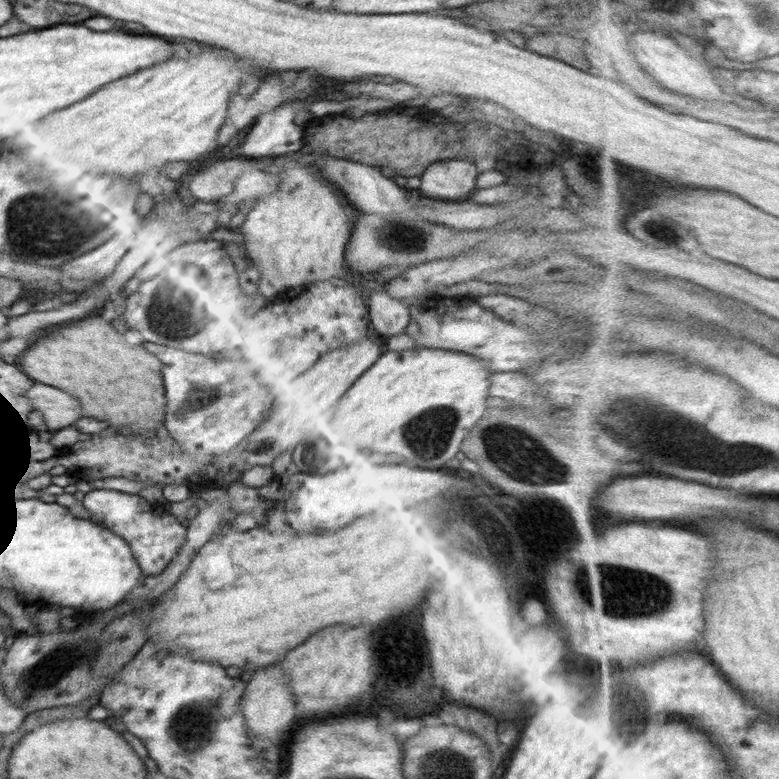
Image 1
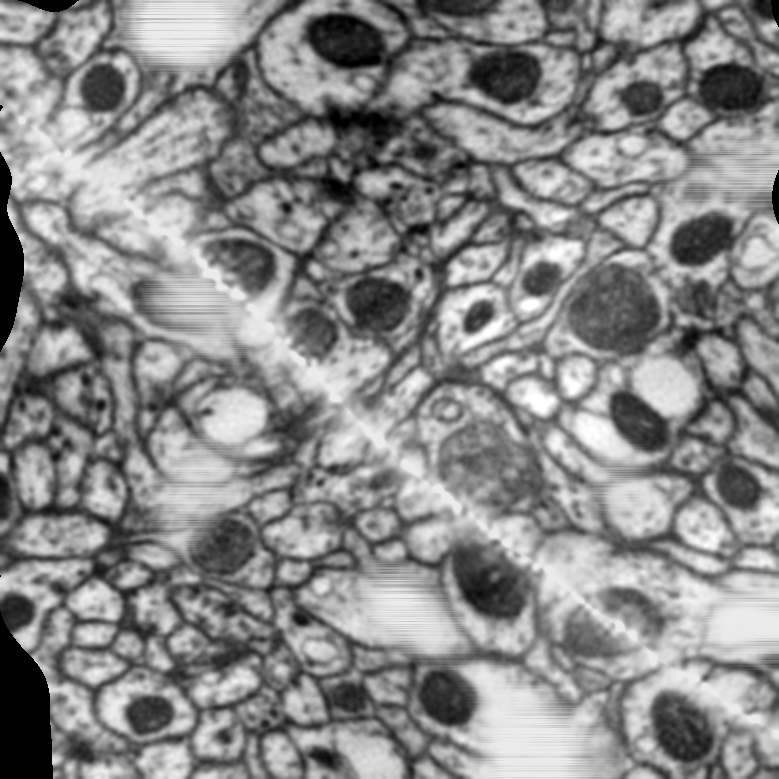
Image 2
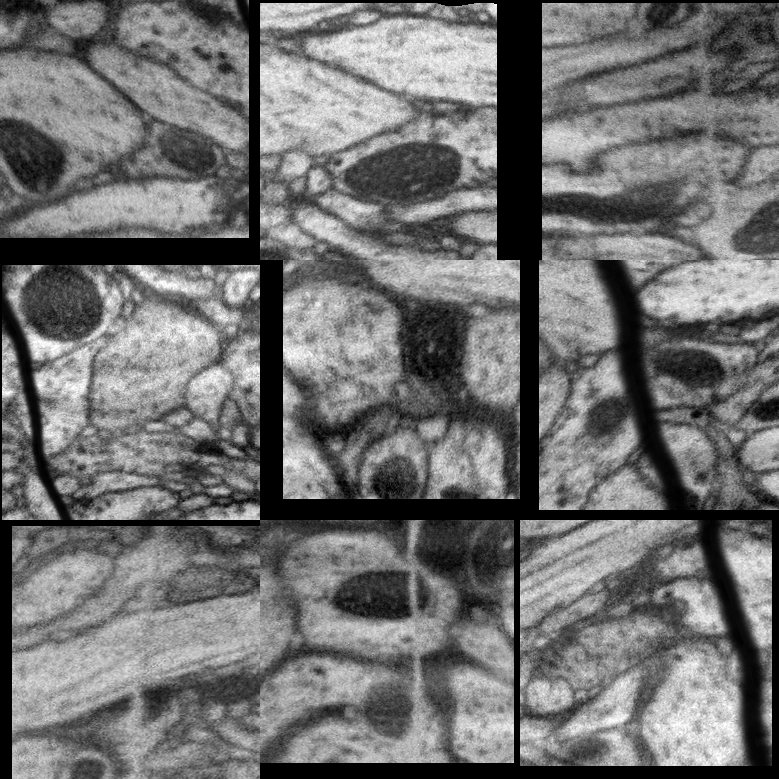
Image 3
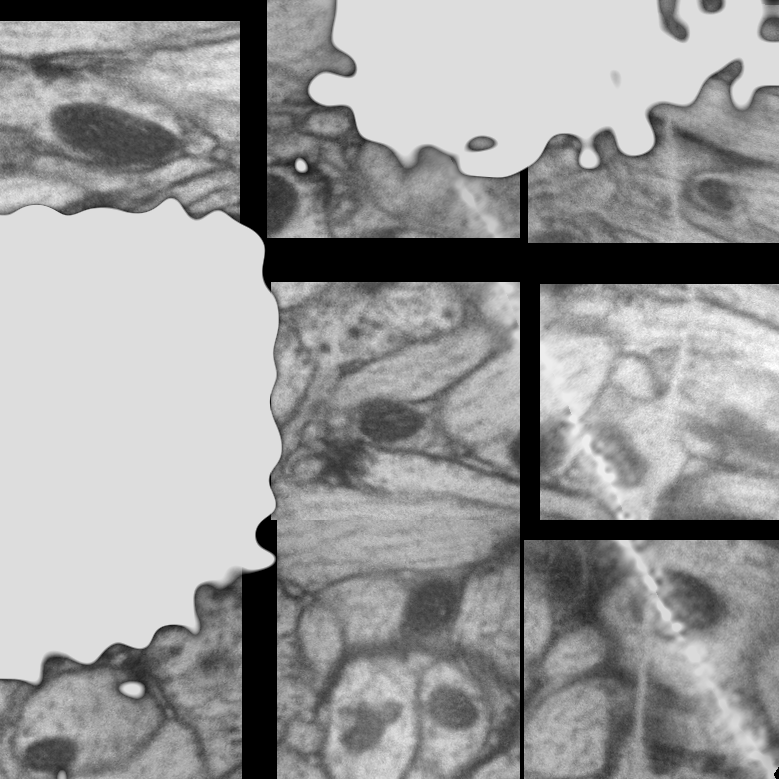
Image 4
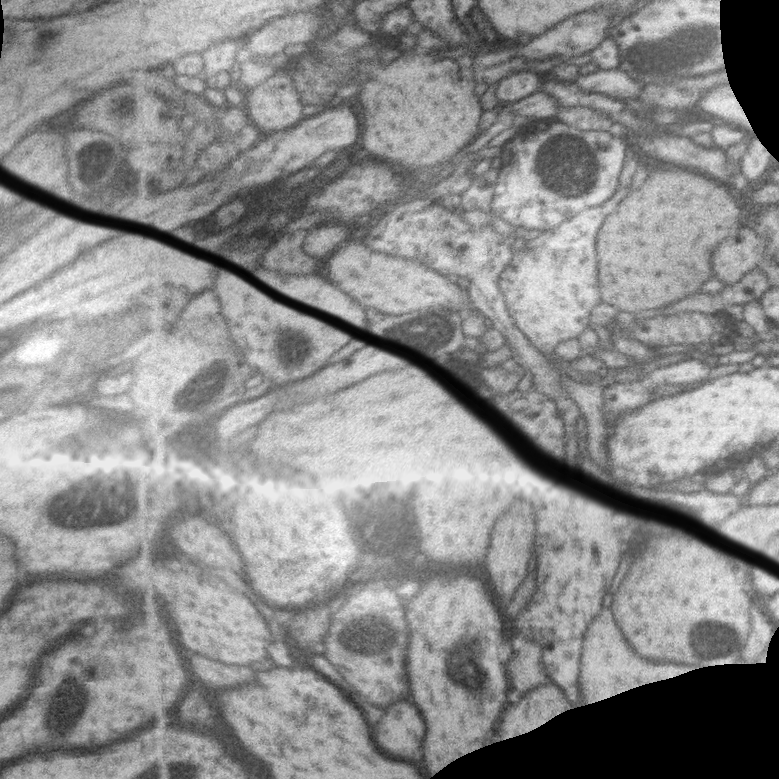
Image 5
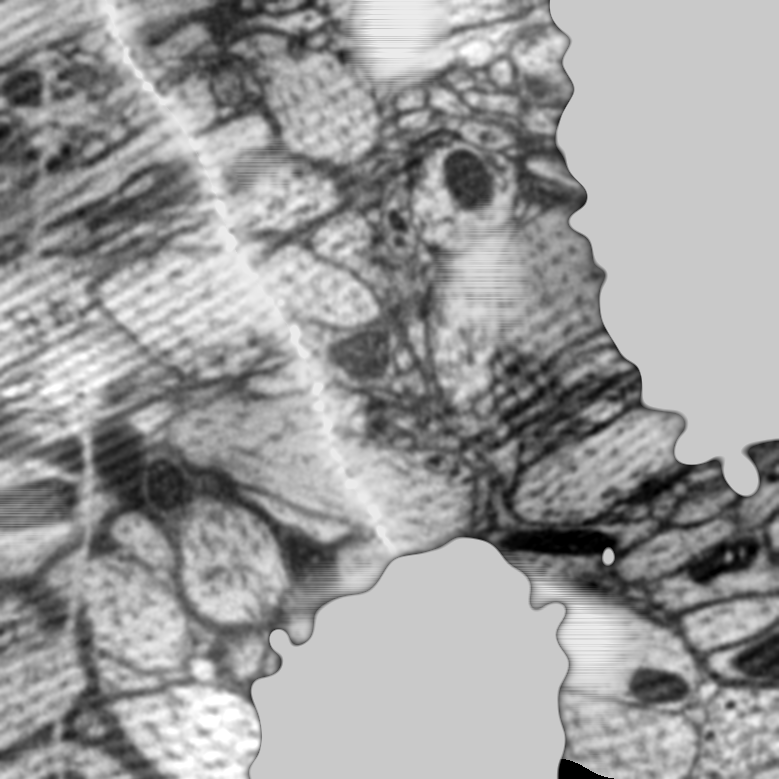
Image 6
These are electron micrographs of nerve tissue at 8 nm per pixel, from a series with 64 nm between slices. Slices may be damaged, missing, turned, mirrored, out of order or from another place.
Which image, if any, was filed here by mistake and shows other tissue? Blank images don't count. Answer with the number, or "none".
2

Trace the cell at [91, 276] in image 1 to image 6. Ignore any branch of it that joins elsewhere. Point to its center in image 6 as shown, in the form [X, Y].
[501, 102]

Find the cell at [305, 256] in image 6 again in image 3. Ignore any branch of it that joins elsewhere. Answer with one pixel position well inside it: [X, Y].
[160, 94]

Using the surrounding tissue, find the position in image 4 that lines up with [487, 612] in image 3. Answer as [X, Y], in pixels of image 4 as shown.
[567, 619]

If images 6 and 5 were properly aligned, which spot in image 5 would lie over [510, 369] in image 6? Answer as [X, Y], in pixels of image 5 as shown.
[601, 322]

